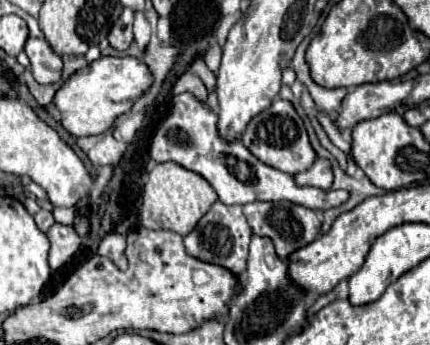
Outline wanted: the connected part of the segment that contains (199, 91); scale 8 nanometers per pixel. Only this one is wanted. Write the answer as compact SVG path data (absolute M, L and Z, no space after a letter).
M185 72L181 76L181 80L177 80L177 86L179 86L179 92L191 92L199 102L207 100L207 90L205 90L203 82L191 72Z

